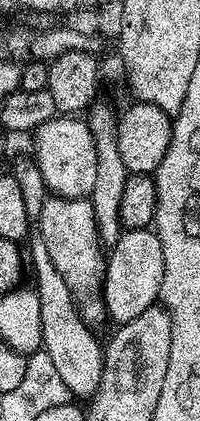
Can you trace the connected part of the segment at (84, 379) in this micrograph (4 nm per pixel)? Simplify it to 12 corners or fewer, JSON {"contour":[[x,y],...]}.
{"contour":[[41,234],[29,237],[42,348],[73,397],[93,397],[103,343]]}

